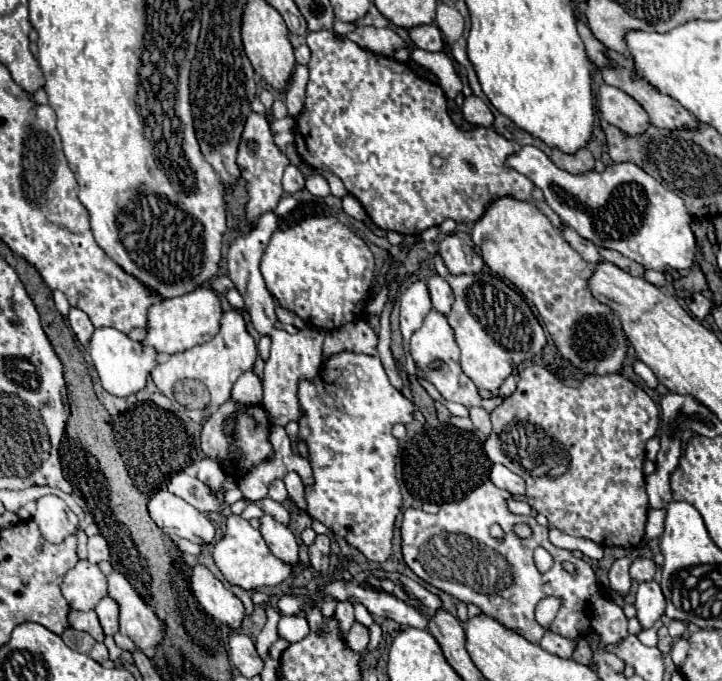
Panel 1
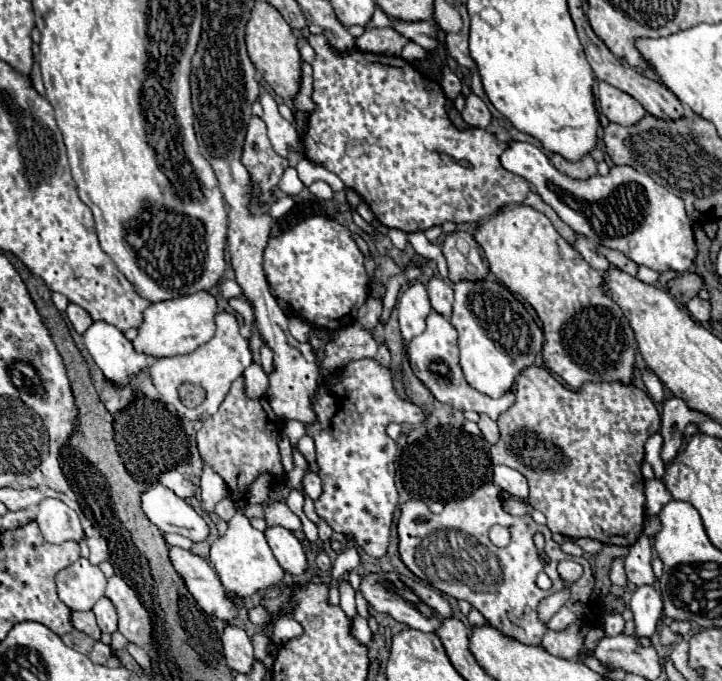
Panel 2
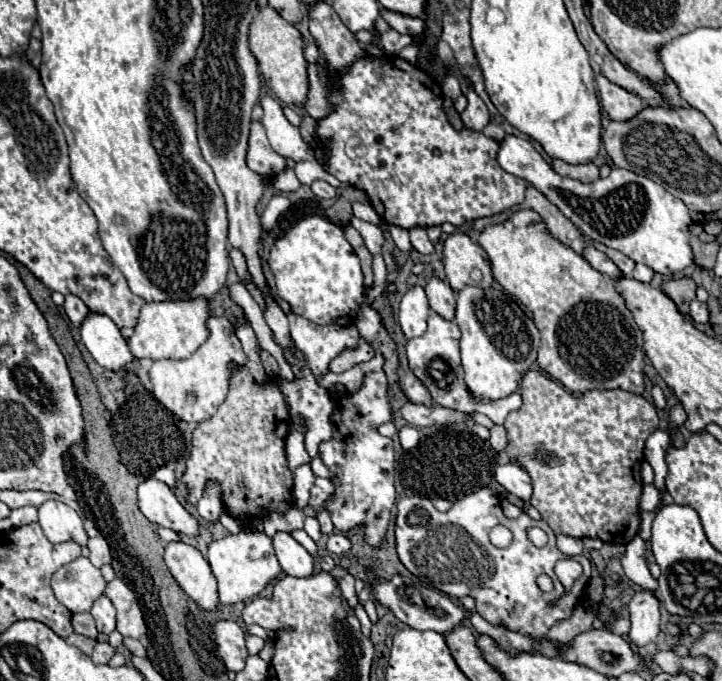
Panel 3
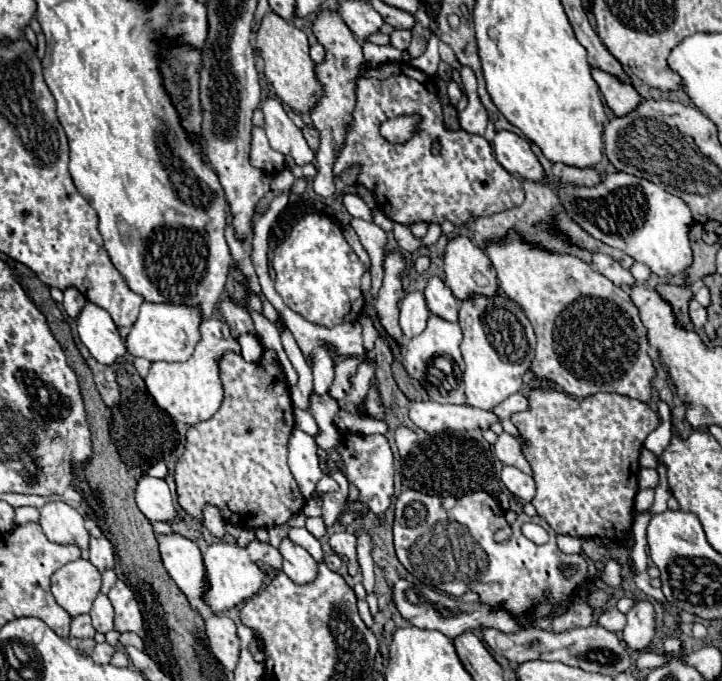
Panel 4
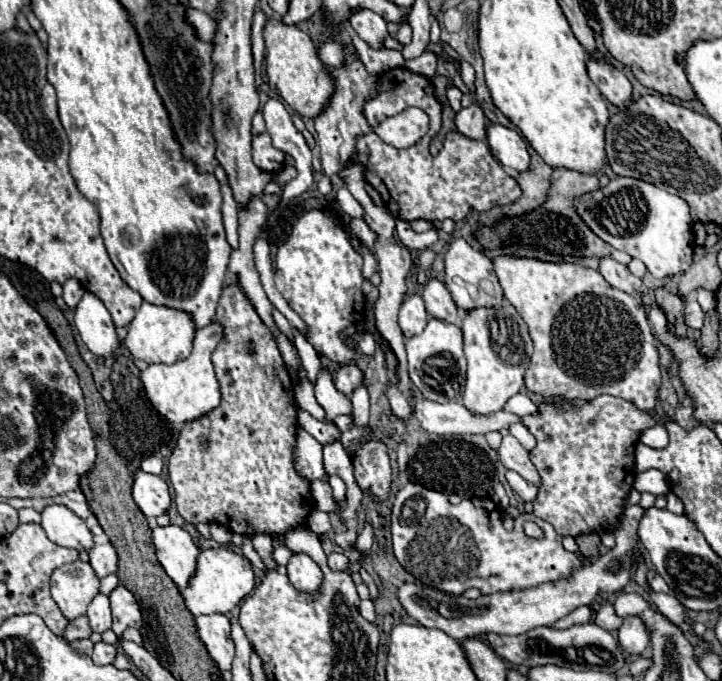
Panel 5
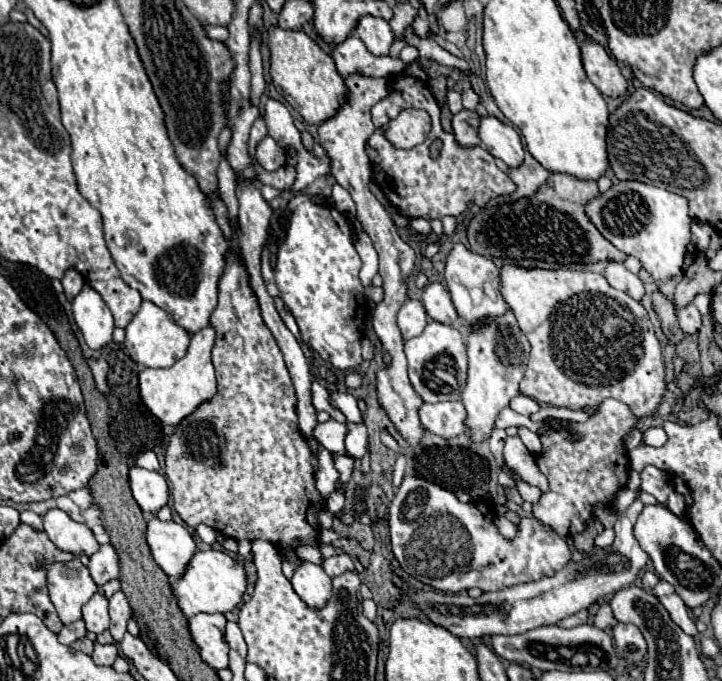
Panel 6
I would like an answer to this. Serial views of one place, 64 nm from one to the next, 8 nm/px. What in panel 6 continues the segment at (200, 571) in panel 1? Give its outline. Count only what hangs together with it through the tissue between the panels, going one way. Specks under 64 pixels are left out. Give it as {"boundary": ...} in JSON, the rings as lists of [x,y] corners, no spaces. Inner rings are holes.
{"boundary":[[[156,516],[148,518],[146,542],[150,546],[154,562],[172,578],[180,578],[186,570],[186,564],[196,552],[194,538],[188,528],[168,520],[162,522]]]}

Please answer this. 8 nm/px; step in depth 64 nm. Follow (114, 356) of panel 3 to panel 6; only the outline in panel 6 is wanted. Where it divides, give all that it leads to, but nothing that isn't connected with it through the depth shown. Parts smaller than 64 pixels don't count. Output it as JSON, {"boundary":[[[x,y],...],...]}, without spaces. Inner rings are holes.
{"boundary":[[[84,284],[82,292],[72,300],[72,310],[74,320],[90,348],[98,350],[112,340],[112,314],[102,296],[94,288],[90,288],[90,284]]]}

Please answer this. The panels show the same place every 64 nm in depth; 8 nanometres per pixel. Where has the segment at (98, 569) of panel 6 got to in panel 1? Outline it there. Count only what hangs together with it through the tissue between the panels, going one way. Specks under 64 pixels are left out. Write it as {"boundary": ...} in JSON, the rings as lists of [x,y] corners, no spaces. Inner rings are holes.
{"boundary":[[[98,534],[88,538],[88,560],[92,564],[98,564],[102,560],[110,558],[110,550],[108,550],[108,542]]]}

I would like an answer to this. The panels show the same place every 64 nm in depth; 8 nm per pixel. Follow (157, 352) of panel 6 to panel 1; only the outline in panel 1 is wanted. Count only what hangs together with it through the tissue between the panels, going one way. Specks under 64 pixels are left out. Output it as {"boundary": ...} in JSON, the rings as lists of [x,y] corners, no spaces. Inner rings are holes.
{"boundary":[[[198,288],[190,294],[160,300],[148,308],[148,332],[142,344],[152,346],[158,354],[176,354],[212,340],[220,330],[220,298],[210,288]]]}

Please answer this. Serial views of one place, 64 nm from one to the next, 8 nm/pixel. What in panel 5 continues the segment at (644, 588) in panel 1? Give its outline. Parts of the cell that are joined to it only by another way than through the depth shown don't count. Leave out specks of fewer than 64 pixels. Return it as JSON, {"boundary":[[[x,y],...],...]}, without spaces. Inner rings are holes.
{"boundary":[[[630,616],[618,628],[618,644],[630,656],[640,656],[650,642],[644,622],[638,616]]]}

